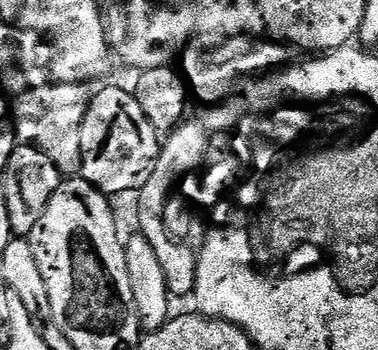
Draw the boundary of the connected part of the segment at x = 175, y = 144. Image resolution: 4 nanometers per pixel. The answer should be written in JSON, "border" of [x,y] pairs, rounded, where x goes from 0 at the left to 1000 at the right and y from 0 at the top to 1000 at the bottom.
{"border":[[[489,349],[460,374],[442,380],[439,397],[426,409],[418,463],[407,474],[407,497],[397,497],[386,531],[376,531],[360,571],[360,640],[368,671],[397,691],[421,757],[429,760],[429,783],[439,794],[439,817],[447,837],[466,851],[505,849],[519,829],[519,746],[524,740],[516,717],[505,720],[495,694],[450,680],[439,669],[434,626],[439,623],[439,577],[458,557],[466,523],[495,497],[497,480],[526,483],[540,463],[540,443],[550,426],[556,377],[548,363],[529,354]]]}

